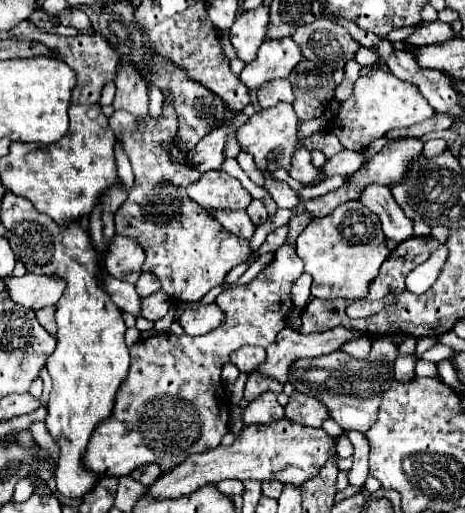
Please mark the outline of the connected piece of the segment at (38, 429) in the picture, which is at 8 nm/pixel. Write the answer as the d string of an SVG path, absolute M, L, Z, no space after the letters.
M34 421L30 427L30 433L32 433L32 437L34 437L34 441L42 447L42 449L46 449L50 455L52 455L52 465L56 467L56 457L58 457L58 449L56 449L56 445L54 445L54 441L52 441L52 437L48 437L48 429L46 429L46 425L44 425L44 421Z

